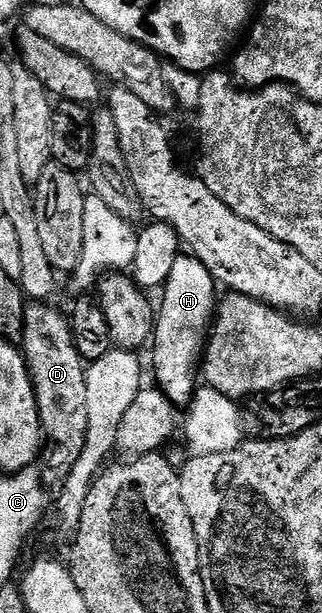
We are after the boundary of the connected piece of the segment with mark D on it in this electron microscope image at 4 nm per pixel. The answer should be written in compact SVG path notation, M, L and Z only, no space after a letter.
M29 302L24 311L20 349L27 363L39 405L39 419L44 446L38 463L40 480L45 486L63 484L82 448L85 447L89 415L85 375L86 363L73 343L71 320L47 302Z

